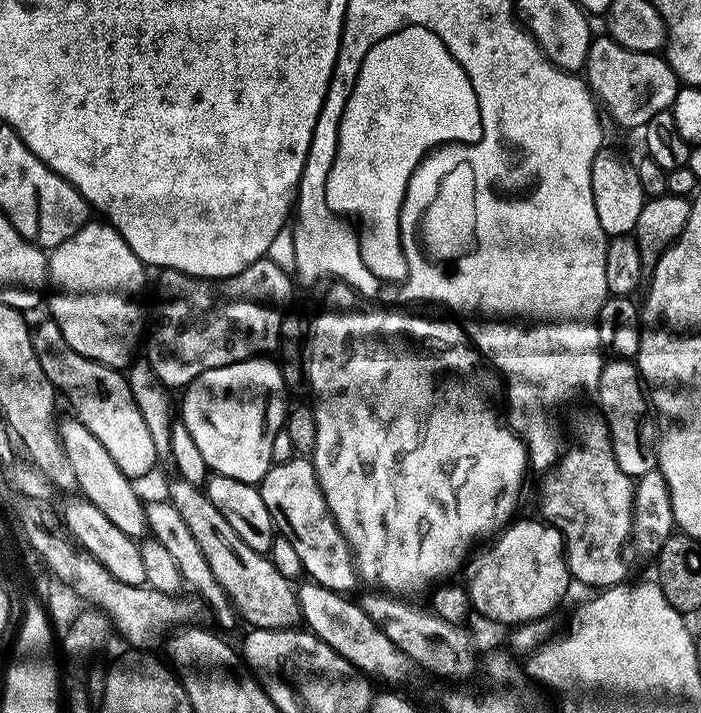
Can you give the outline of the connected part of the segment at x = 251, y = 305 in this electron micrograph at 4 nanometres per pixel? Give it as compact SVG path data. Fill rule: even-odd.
M272 258L254 262L224 280L201 280L167 270L159 276L156 321L151 321L146 336L146 359L164 386L180 390L206 370L260 358L272 354L275 348L277 351L293 277L288 277Z

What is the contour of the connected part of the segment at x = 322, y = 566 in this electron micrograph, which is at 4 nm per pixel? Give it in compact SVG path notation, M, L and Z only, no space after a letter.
M293 458L281 464L273 464L272 469L260 479L258 487L277 531L289 540L301 558L303 571L312 575L309 577L315 583L329 588L331 592L351 593L351 588L356 584L357 561L352 545L330 514L330 506L322 494L322 486L311 459Z

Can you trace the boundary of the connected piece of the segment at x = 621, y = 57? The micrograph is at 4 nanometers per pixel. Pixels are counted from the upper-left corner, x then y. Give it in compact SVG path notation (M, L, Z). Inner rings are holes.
M607 34L597 35L593 39L582 72L603 111L608 111L613 122L624 128L643 129L644 124L654 118L654 114L671 109L678 91L676 71L668 65L663 55L630 50L614 42Z

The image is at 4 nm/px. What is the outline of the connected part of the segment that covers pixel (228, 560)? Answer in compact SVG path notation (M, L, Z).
M172 478L166 498L174 506L174 510L182 514L190 534L194 534L194 542L198 542L210 570L214 570L214 578L227 593L233 607L243 619L245 616L252 623L253 629L294 628L301 623L300 607L291 581L278 572L265 553L250 550L250 546L246 546L242 538L238 538L234 526L230 526L230 522L226 522L222 514L218 514L218 506L210 502L203 487Z

